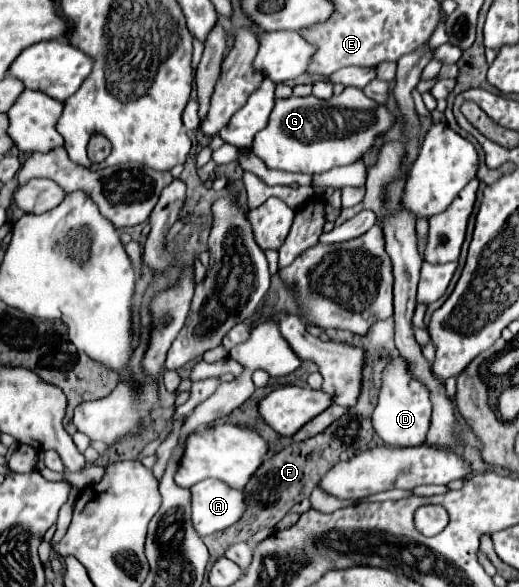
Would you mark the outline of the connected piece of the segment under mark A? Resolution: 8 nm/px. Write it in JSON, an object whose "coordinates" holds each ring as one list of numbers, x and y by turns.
{"coordinates":[[219,479,199,481,189,491,193,527,201,537,231,527,245,511,245,495]]}

